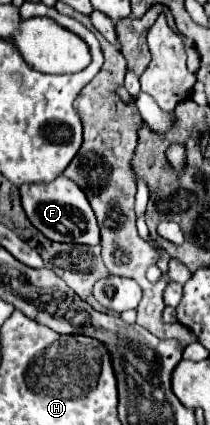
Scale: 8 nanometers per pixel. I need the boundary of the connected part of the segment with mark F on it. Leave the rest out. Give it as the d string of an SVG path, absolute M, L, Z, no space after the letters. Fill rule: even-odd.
M59 176L49 184L27 184L19 188L19 194L27 218L49 240L75 242L75 244L99 244L99 226L95 214L85 198L85 192L73 180ZM73 210L77 210L79 214L73 214Z

